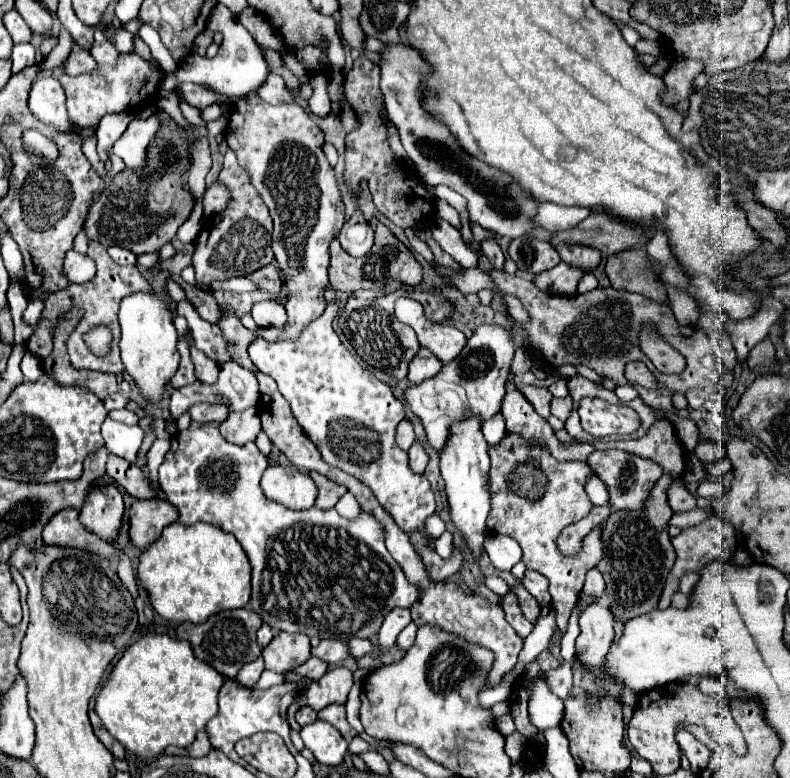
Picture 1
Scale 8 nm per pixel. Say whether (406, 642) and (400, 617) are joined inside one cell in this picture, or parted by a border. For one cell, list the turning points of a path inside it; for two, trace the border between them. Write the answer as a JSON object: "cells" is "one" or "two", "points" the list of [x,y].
{"cells":"two","points":[[396,644],[396,640],[400,632],[412,621]]}

